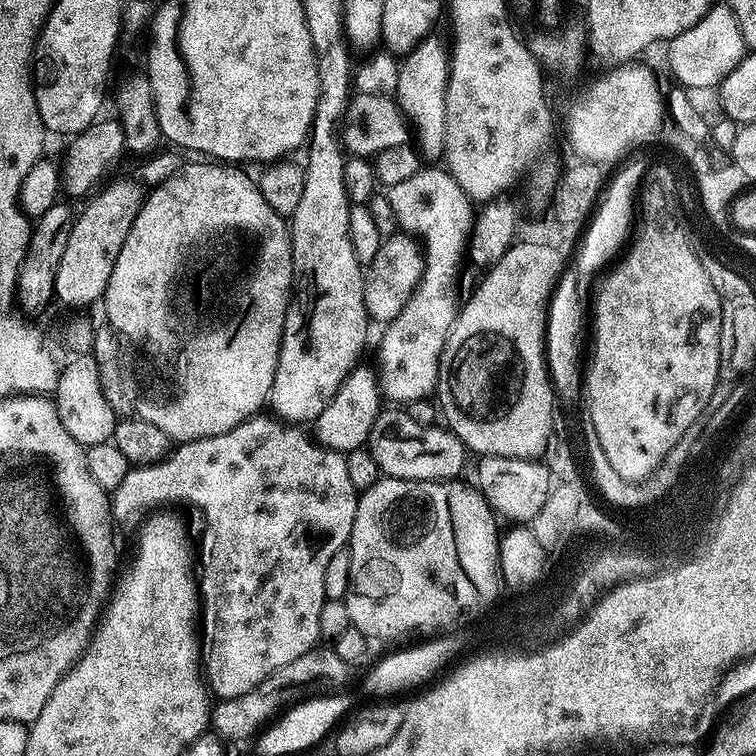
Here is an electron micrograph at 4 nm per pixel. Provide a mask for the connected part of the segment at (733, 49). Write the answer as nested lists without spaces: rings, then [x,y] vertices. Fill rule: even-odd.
[[[717,2],[690,30],[678,34],[667,45],[668,68],[676,75],[675,83],[685,89],[719,89],[720,83],[743,62],[746,45],[742,30],[727,3]]]

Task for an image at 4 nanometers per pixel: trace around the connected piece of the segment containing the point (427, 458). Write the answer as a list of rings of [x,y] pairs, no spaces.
[[[381,411],[380,417],[374,422],[371,434],[368,435],[366,445],[368,453],[378,462],[381,473],[385,477],[393,476],[399,480],[455,480],[464,468],[464,455],[466,449],[464,444],[451,430],[444,426],[433,426],[423,428],[414,418],[410,418],[407,411],[388,412]]]

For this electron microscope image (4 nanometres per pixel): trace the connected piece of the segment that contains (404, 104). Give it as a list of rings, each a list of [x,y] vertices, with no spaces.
[[[425,38],[412,52],[403,57],[404,65],[400,73],[395,73],[395,103],[406,117],[407,123],[414,129],[420,139],[420,152],[425,161],[436,162],[444,153],[444,123],[446,122],[446,92],[448,90],[448,69],[450,52],[440,40]]]

